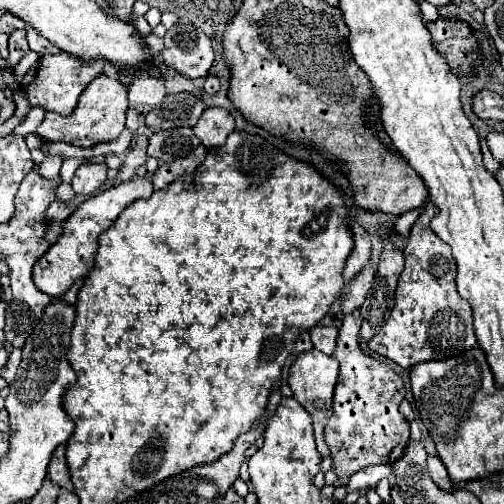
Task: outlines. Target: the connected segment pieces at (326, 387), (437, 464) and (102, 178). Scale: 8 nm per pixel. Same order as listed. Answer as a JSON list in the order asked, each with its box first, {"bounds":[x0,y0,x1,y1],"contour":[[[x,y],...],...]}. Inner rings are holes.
[{"bounds":[288,350,338,458],"contour":[[[308,350],[302,352],[290,366],[290,374],[288,374],[288,386],[294,392],[294,398],[304,406],[304,410],[312,416],[314,420],[314,432],[316,432],[316,446],[318,452],[322,454],[322,458],[330,456],[330,448],[324,442],[324,428],[328,418],[332,416],[332,392],[334,392],[334,384],[338,378],[338,360],[334,360],[332,356],[326,356],[324,352]]]},{"bounds":[426,456,452,490],"contour":[[[428,456],[426,458],[426,466],[428,466],[430,478],[434,480],[434,484],[438,484],[438,488],[442,488],[442,490],[452,488],[448,472],[446,472],[446,468],[444,468],[444,464],[442,464],[442,460],[438,456]]]},{"bounds":[72,164,106,196],"contour":[[[84,164],[76,170],[72,178],[72,188],[78,196],[90,196],[100,190],[100,186],[106,182],[106,164]]]}]

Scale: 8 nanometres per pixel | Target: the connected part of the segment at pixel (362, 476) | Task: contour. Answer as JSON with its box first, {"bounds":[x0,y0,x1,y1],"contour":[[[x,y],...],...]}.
{"bounds":[348,464,390,490],"contour":[[[380,464],[380,466],[366,466],[362,470],[358,470],[354,476],[348,478],[348,490],[368,490],[368,488],[374,488],[376,482],[380,482],[382,478],[388,478],[390,476],[390,466],[386,464]]]}

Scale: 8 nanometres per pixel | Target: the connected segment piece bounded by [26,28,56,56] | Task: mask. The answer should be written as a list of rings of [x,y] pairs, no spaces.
[[[26,28],[26,32],[28,32],[28,44],[30,44],[30,50],[32,50],[32,52],[36,52],[36,54],[40,54],[40,56],[56,54],[56,48],[54,48],[48,40],[44,40],[44,38],[40,38],[36,32],[32,32],[32,28]]]

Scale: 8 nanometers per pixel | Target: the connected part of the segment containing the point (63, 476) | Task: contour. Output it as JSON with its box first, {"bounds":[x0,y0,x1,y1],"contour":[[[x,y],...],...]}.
{"bounds":[48,446,75,493],"contour":[[[58,446],[58,448],[54,450],[52,460],[50,460],[48,478],[50,478],[52,482],[56,482],[60,488],[75,493],[70,474],[68,474],[68,468],[66,468],[66,458],[64,458],[64,456],[66,456],[66,448],[64,448],[64,446]]]}

